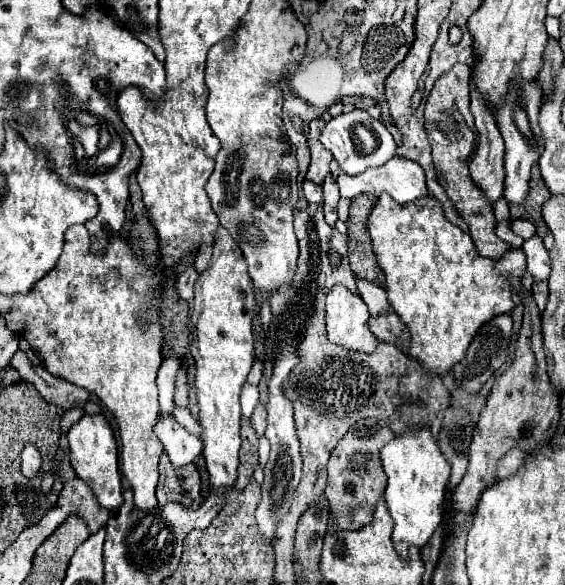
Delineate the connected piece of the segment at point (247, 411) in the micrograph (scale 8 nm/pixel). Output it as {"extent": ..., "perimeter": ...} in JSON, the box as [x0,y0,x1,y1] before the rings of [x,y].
{"extent":[240,384,258,420],"perimeter":[[[244,384],[242,396],[240,396],[240,406],[242,406],[242,420],[250,420],[254,408],[258,406],[258,388],[252,384]]]}

